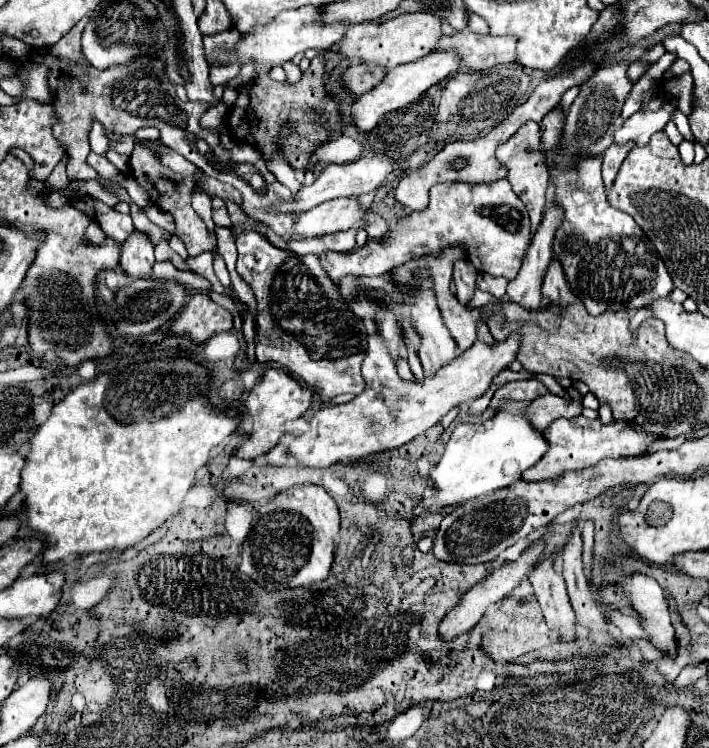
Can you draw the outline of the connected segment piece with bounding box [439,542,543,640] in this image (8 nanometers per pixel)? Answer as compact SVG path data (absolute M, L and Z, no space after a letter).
M543 542L533 544L527 552L523 552L523 554L519 556L519 560L509 562L509 564L505 564L505 566L493 570L493 572L485 578L483 584L477 584L475 588L471 588L471 590L461 598L459 606L455 606L451 612L447 612L447 616L445 616L443 622L439 624L439 636L441 636L441 640L451 640L451 638L455 638L457 634L463 634L463 632L471 630L471 628L481 620L481 616L485 614L485 610L489 608L489 604L495 604L497 600L509 596L509 594L513 592L513 588L535 568L535 564L539 562L541 550L543 550Z

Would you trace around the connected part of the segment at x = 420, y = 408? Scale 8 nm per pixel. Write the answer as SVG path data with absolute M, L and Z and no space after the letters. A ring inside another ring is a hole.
M371 330L367 342L367 352L361 364L365 390L347 404L329 404L319 410L313 416L309 430L289 442L289 452L303 466L325 468L335 462L357 462L367 454L385 452L407 444L437 424L451 408L479 398L491 386L493 378L515 360L519 336L513 334L505 342L495 342L495 346L487 346L477 340L469 350L453 358L453 362L441 366L437 374L425 376L423 380L415 378L413 382L399 378L395 360L391 358L389 350L385 350L385 342L381 342L377 330ZM385 410L393 420L385 420Z

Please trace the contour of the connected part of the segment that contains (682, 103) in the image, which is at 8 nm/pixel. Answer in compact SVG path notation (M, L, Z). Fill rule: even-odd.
M691 72L665 82L663 88L665 88L665 92L677 96L677 108L683 114L691 112L691 98L693 98L693 78L691 78Z

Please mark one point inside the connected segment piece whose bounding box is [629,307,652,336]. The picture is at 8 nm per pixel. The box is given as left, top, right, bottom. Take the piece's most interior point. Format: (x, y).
(644, 313)

